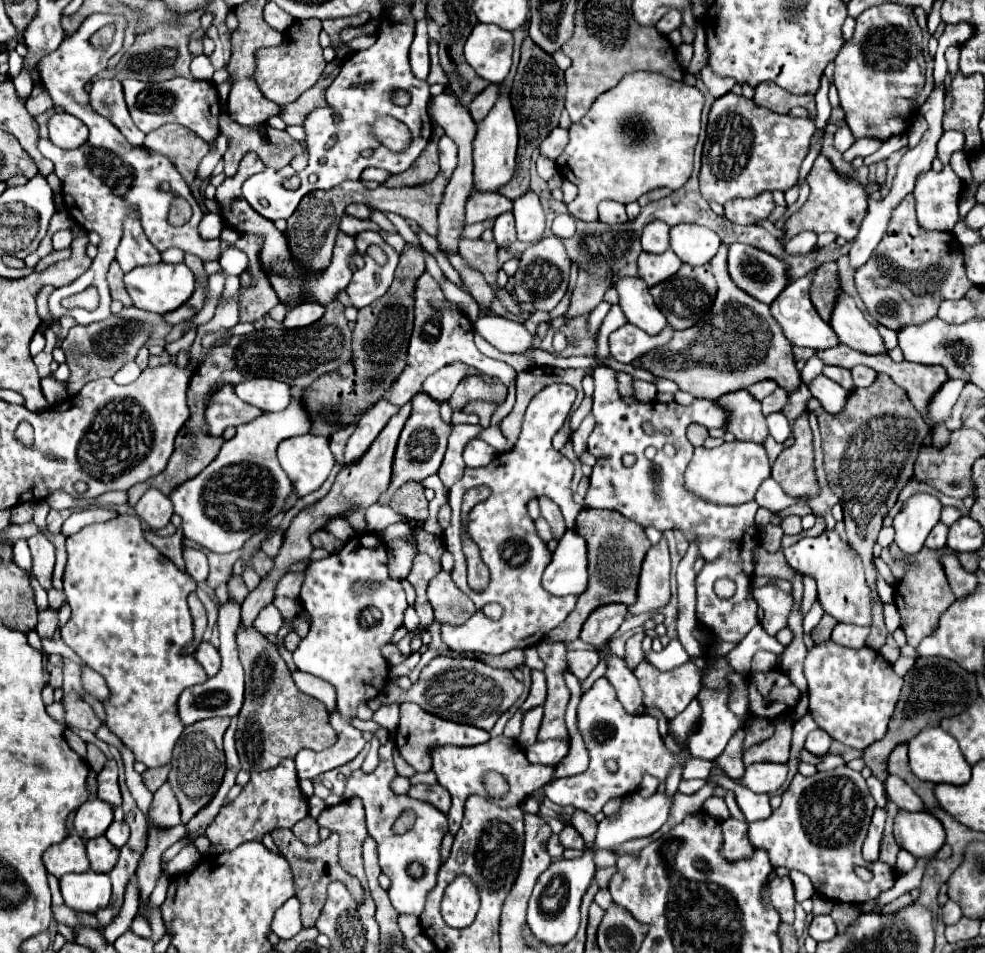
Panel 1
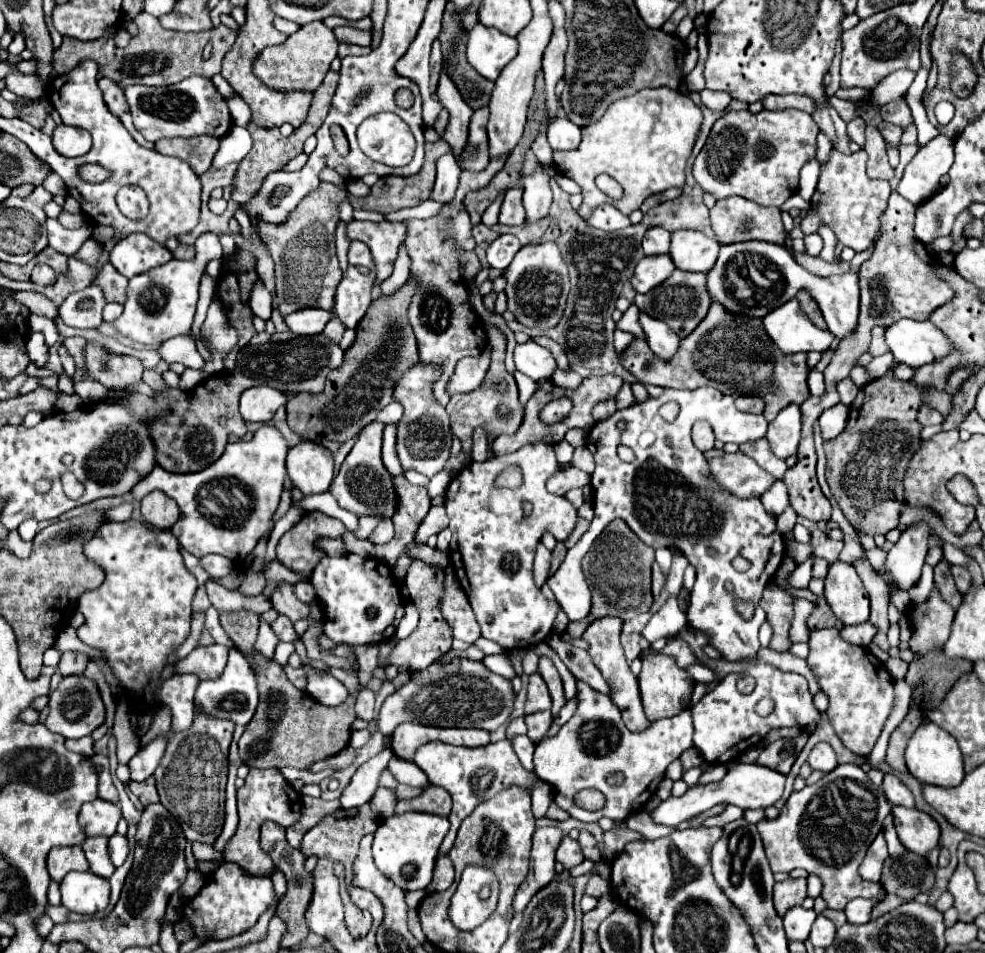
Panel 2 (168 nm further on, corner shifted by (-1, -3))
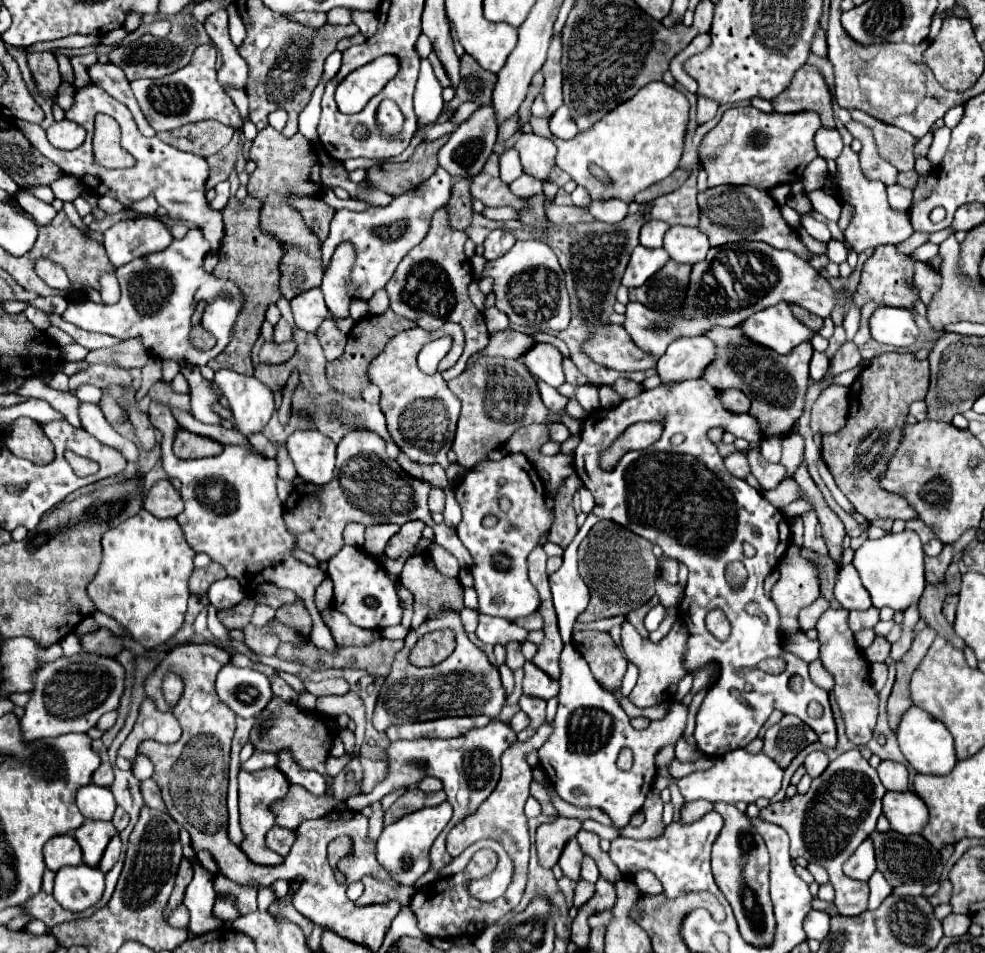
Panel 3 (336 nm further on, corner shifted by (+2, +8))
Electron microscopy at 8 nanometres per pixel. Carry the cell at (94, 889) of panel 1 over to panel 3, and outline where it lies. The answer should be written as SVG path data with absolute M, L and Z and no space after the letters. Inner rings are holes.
M62 867L54 881L54 899L68 911L82 913L96 905L104 893L104 873L98 867Z

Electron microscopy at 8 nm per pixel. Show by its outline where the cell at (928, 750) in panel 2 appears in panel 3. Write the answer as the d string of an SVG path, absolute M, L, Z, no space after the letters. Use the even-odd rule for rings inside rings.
M910 707L908 713L902 715L900 725L896 729L900 751L904 753L906 761L918 771L918 773L930 773L930 775L948 775L952 767L956 765L956 751L950 731L944 723L936 721L930 713L922 711L920 707Z

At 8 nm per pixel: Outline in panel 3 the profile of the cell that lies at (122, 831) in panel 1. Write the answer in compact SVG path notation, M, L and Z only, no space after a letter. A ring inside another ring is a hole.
M114 837L110 843L108 843L108 847L106 847L106 851L104 851L104 855L102 855L102 859L100 859L100 865L98 865L98 869L102 871L102 873L108 873L114 865L116 865L116 861L118 861L118 855L120 855L120 837Z

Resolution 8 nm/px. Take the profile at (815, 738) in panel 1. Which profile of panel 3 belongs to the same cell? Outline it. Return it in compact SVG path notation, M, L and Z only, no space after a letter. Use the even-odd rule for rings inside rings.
M814 751L814 753L810 753L808 757L806 757L806 761L804 761L804 767L806 767L806 773L812 777L812 779L816 779L816 777L820 777L822 773L824 773L824 769L828 767L828 757L826 757L826 753L822 753L822 751Z

